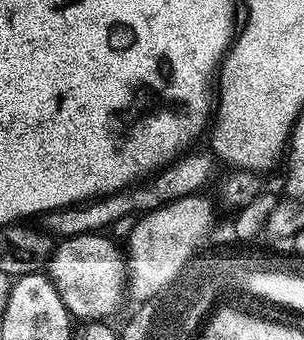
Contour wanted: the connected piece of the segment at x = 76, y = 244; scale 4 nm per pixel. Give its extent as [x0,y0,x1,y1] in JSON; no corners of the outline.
[47,234,122,321]

